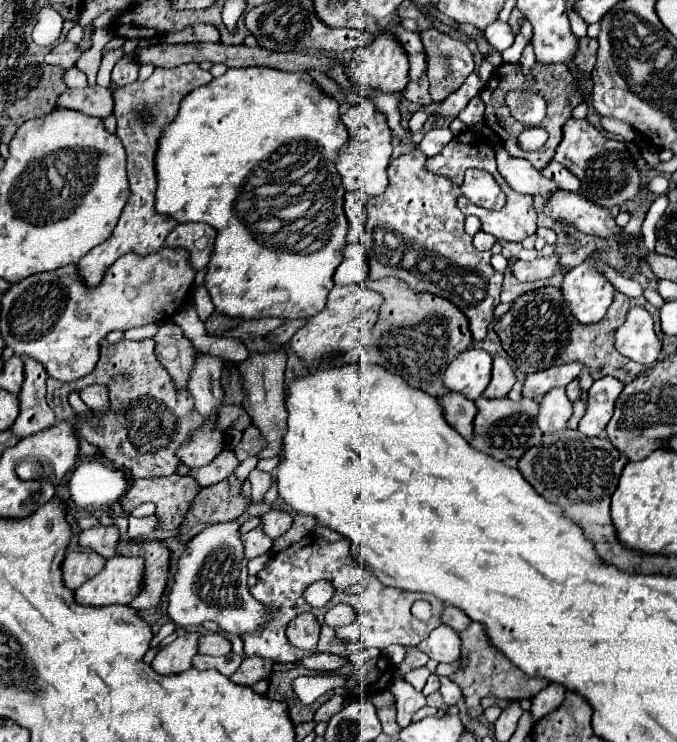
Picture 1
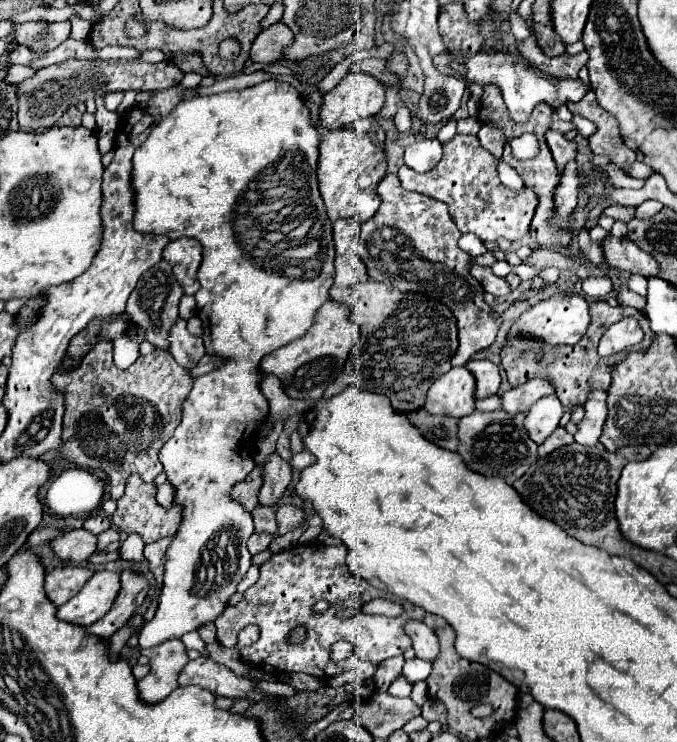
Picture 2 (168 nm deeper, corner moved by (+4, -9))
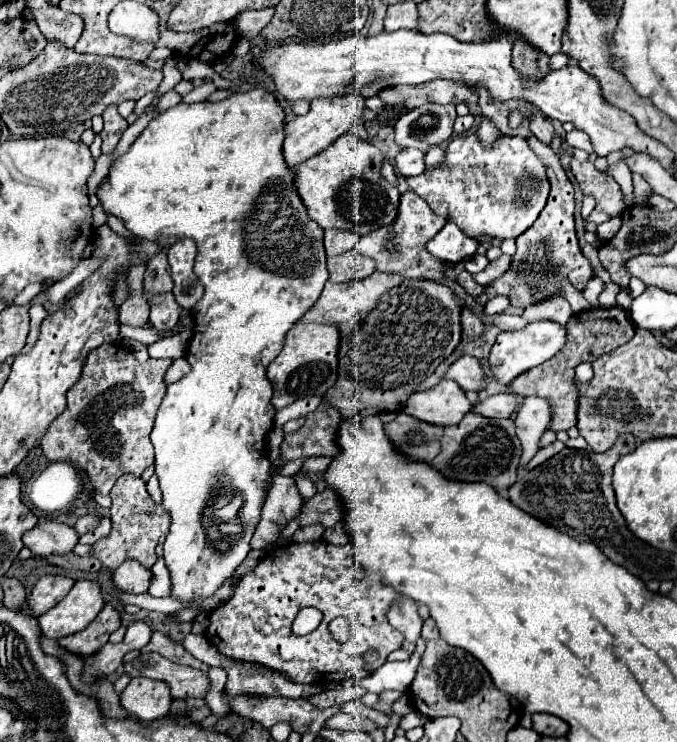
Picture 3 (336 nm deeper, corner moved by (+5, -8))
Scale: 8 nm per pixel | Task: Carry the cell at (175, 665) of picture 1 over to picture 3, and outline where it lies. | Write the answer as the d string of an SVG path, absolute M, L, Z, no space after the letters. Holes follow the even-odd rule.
M134 677L120 695L120 703L130 715L142 721L154 721L162 715L168 715L172 695L170 687L166 687L162 681Z

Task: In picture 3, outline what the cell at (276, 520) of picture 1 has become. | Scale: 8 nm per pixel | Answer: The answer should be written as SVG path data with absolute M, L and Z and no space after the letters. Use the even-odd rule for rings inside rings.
M332 489L316 493L312 499L304 501L302 511L298 511L296 521L300 527L320 523L324 527L334 527L342 519L342 507Z

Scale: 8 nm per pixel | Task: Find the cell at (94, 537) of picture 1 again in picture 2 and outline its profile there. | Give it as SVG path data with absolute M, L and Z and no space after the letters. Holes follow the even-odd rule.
M79 528L79 530L71 530L65 532L63 536L57 536L51 540L51 548L53 552L61 558L61 560L71 560L71 562L83 562L87 560L93 552L97 538L95 534Z

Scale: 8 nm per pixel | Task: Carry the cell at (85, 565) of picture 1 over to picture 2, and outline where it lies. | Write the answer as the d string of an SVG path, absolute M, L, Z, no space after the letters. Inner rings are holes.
M67 566L67 568L55 568L45 576L45 594L55 606L63 606L67 600L71 600L83 584L93 576L91 570L81 566Z

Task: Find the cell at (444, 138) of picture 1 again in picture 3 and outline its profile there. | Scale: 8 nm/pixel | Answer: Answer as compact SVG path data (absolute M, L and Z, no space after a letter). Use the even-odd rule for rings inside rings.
M402 149L396 159L394 159L394 167L400 175L420 175L426 167L424 167L424 153L418 149Z

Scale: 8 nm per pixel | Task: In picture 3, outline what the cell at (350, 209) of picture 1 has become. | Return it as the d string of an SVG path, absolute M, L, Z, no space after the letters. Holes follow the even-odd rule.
M324 231L324 247L326 247L326 255L340 255L344 251L350 251L354 245L358 243L360 236L354 231Z

